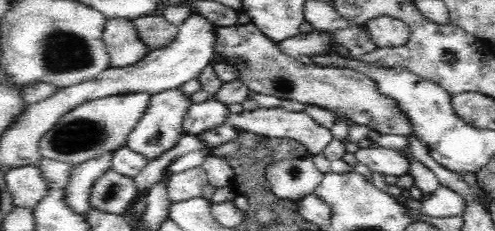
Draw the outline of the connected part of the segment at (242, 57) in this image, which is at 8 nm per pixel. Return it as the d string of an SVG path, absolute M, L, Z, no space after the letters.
M252 22L214 26L211 29L215 57L229 63L237 80L246 87L249 95L272 95L282 101L294 101L302 105L322 107L326 111L369 127L382 135L410 136L410 126L400 110L375 89L369 77L348 68L302 63L288 55L269 37L266 37Z

